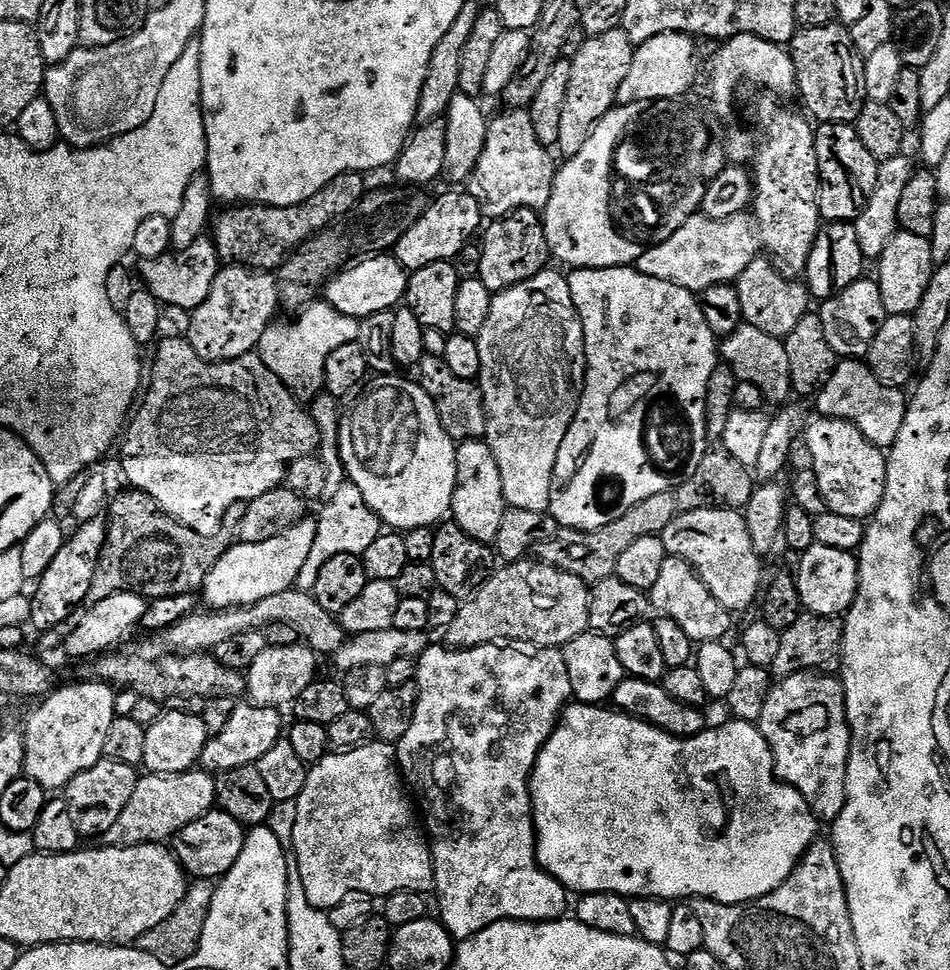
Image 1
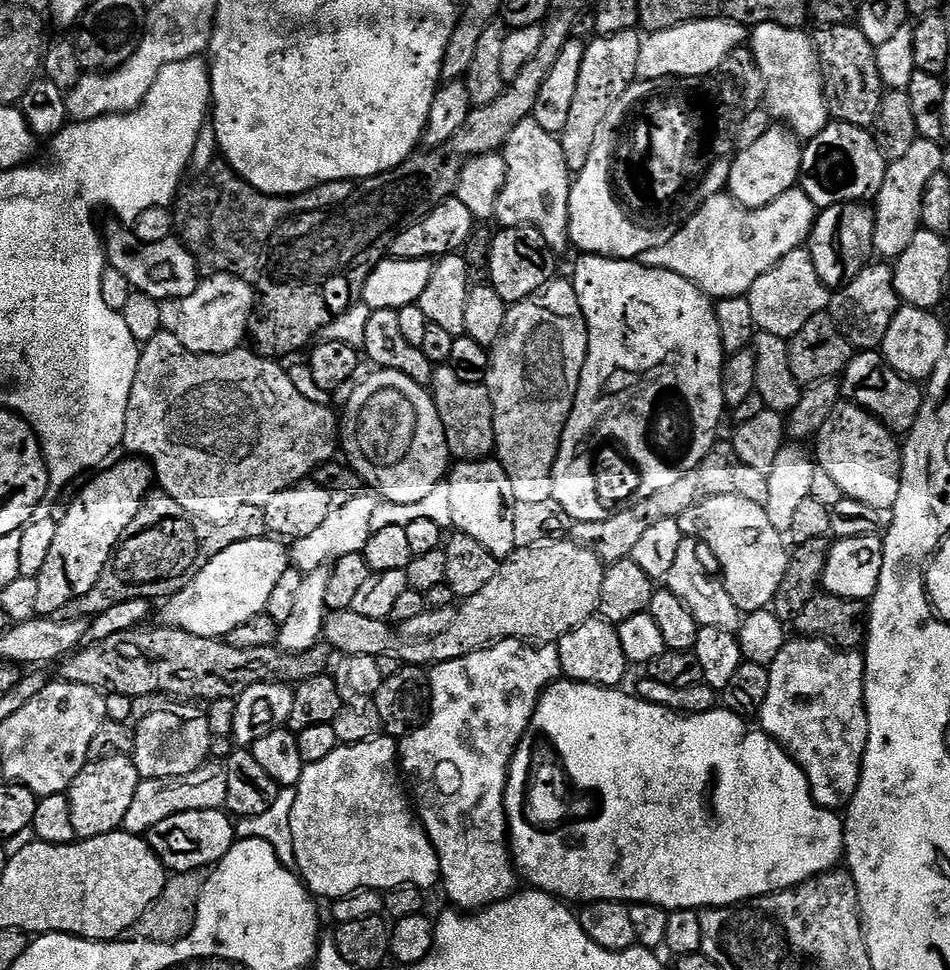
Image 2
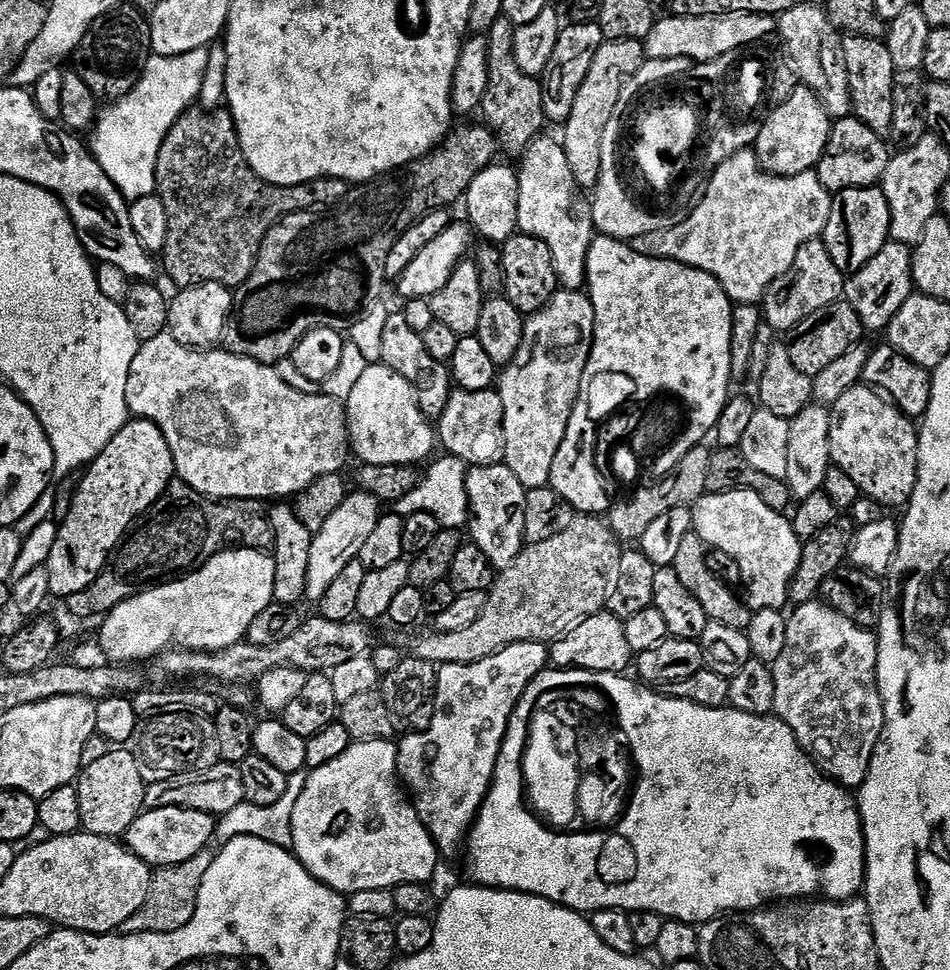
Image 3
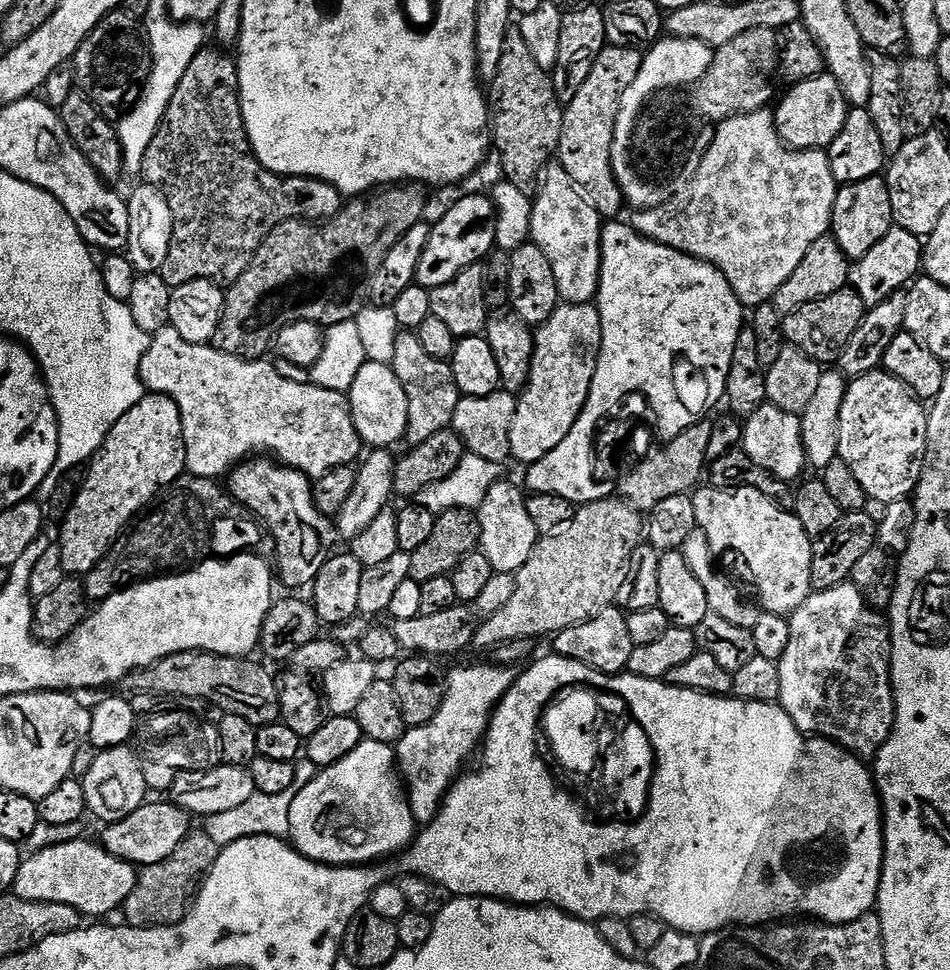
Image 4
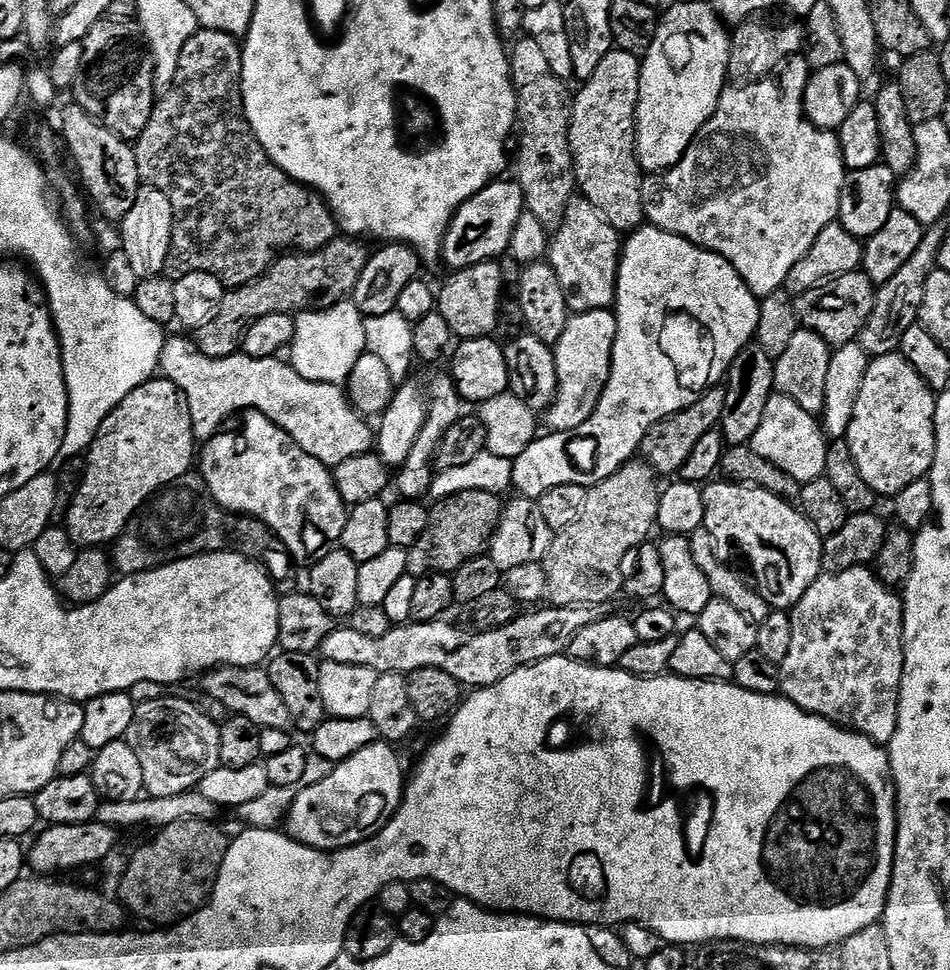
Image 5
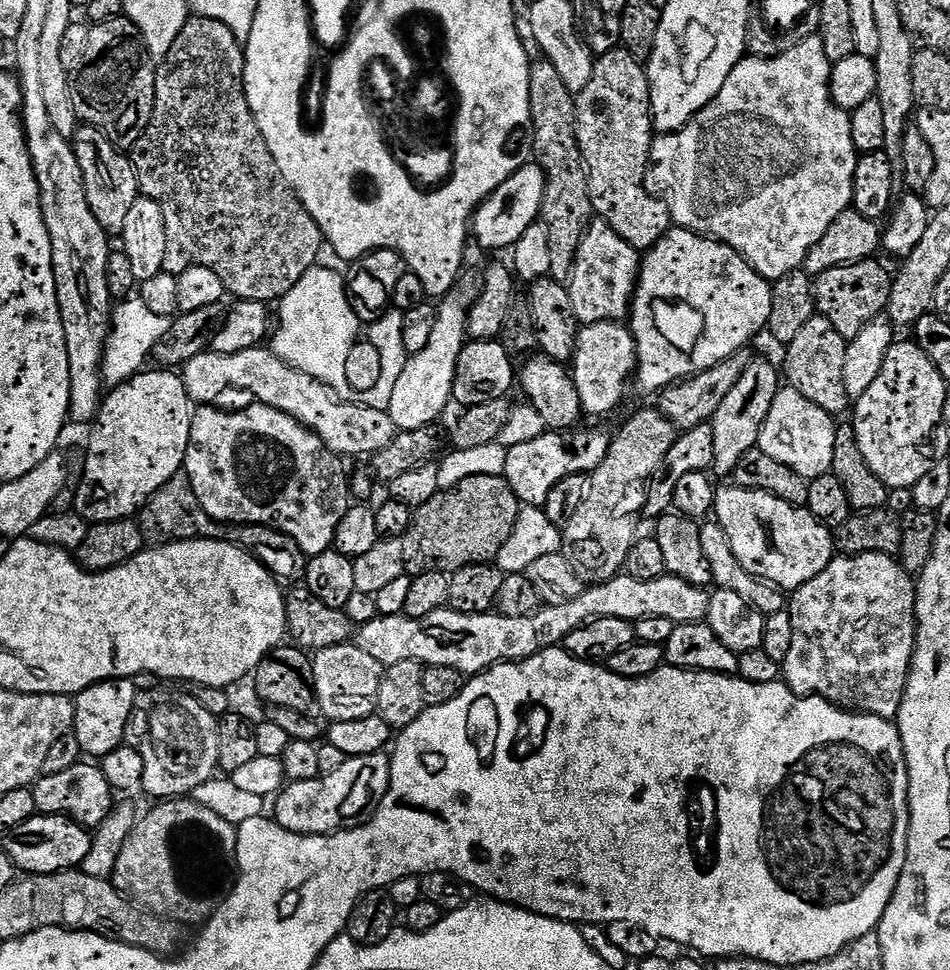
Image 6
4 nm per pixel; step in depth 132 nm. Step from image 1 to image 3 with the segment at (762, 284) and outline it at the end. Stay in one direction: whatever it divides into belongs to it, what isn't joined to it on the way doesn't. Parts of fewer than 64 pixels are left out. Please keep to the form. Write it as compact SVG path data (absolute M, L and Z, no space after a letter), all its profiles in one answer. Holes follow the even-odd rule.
M817 238L806 242L798 250L798 258L794 258L794 266L782 274L766 290L762 301L762 320L765 325L777 328L783 334L791 333L814 310L822 310L822 306L837 303L845 295L846 276L834 266L834 258L830 258L830 250L826 250L823 239Z

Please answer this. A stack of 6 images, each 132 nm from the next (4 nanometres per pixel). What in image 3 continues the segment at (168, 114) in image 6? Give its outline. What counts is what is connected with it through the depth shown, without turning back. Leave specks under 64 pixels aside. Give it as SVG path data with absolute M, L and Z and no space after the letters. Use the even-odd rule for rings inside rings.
M196 106L191 110L184 112L178 118L178 122L174 122L174 126L166 134L166 138L162 142L162 150L158 150L158 162L156 163L156 192L161 202L166 206L166 214L168 215L168 233L166 234L166 246L162 253L162 272L165 272L170 279L177 285L177 289L183 290L192 288L196 284L224 284L230 290L239 288L242 282L246 282L246 278L250 278L250 274L254 270L254 262L260 253L260 244L266 238L273 226L288 216L291 212L303 212L305 210L317 210L316 208L324 208L320 210L332 210L337 207L349 195L349 181L346 180L311 180L305 184L298 186L290 186L289 188L279 188L276 184L268 184L258 174L254 174L254 170L246 162L244 152L240 148L240 139L236 133L236 123L232 120L231 112L227 110L205 111L203 108Z

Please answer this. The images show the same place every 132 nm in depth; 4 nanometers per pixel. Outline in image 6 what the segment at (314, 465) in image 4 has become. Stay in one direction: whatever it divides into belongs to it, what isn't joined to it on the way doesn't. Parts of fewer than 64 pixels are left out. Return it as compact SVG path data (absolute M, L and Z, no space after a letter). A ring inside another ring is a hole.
M268 346L242 350L242 354L218 354L211 350L203 352L183 365L182 375L190 398L197 405L215 405L219 401L216 399L226 395L231 388L236 392L249 392L253 401L290 414L290 418L318 434L329 450L341 458L371 458L377 452L386 450L386 446L394 442L398 431L387 411L361 402L351 404L351 399L337 396L330 386L278 358Z

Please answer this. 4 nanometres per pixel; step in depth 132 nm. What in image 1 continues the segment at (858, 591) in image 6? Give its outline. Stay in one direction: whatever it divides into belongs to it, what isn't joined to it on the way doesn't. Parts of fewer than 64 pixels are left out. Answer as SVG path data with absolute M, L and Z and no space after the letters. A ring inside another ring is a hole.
M818 672L783 677L770 688L758 727L770 746L780 779L802 794L817 821L838 819L848 801L848 759L852 753L843 683L835 675Z

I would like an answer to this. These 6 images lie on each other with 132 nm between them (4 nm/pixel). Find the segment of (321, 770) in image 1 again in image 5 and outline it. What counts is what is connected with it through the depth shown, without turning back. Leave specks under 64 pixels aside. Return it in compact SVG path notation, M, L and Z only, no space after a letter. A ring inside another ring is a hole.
M388 742L366 746L366 750L358 750L358 754L335 765L333 773L322 782L301 788L287 812L287 835L300 844L326 852L349 848L375 836L398 810L404 796L406 771L392 748L395 747Z

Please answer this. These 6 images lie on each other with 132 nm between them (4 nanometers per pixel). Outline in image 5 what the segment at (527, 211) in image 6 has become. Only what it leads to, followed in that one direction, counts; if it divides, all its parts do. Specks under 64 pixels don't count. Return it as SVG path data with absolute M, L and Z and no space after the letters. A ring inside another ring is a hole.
M505 178L493 179L481 192L475 192L468 201L456 212L452 219L452 225L444 235L444 250L442 253L443 263L449 264L449 269L469 268L483 260L496 260L507 253L510 246L510 234L514 234L514 226L518 226L518 218L526 210L524 202L524 191L519 184L511 179Z

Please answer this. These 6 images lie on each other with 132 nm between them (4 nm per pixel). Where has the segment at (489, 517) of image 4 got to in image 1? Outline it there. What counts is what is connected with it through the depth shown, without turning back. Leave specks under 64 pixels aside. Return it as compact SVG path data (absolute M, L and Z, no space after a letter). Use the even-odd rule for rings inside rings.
M483 439L463 441L456 449L456 489L451 519L475 540L492 546L498 538L505 511L502 474L498 474L498 462L494 462L490 446Z

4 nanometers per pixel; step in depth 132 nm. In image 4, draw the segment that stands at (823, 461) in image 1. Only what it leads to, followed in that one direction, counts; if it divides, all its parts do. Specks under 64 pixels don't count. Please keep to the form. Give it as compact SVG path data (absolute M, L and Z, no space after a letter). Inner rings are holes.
M875 370L857 376L845 387L840 421L838 422L838 459L846 462L846 466L850 466L854 478L858 478L858 486L862 486L862 490L868 495L869 501L875 502L877 500L878 505L885 506L895 500L907 500L915 493L916 484L924 472L924 460L928 457L928 413L929 409L916 399L913 392L901 380L894 378L890 373L883 370Z

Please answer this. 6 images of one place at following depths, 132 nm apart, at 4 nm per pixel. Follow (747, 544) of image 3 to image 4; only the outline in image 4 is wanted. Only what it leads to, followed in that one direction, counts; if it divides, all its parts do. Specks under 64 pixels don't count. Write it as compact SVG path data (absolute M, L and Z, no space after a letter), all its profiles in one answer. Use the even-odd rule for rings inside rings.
M700 486L691 493L694 502L694 518L696 527L701 528L717 552L733 548L744 559L752 580L756 583L756 592L760 595L758 604L765 612L773 612L785 618L792 615L812 595L814 589L811 580L811 554L813 537L802 530L802 522L798 522L795 512L787 508L779 508L766 494L753 488L714 488Z

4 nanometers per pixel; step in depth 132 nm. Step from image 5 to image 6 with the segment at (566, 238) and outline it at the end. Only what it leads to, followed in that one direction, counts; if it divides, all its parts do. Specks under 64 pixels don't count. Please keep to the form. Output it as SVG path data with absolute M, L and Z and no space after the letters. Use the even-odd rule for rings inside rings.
M593 219L582 238L572 277L568 279L570 303L581 326L598 322L624 322L632 311L632 298L640 278L641 253L619 236L605 220Z

